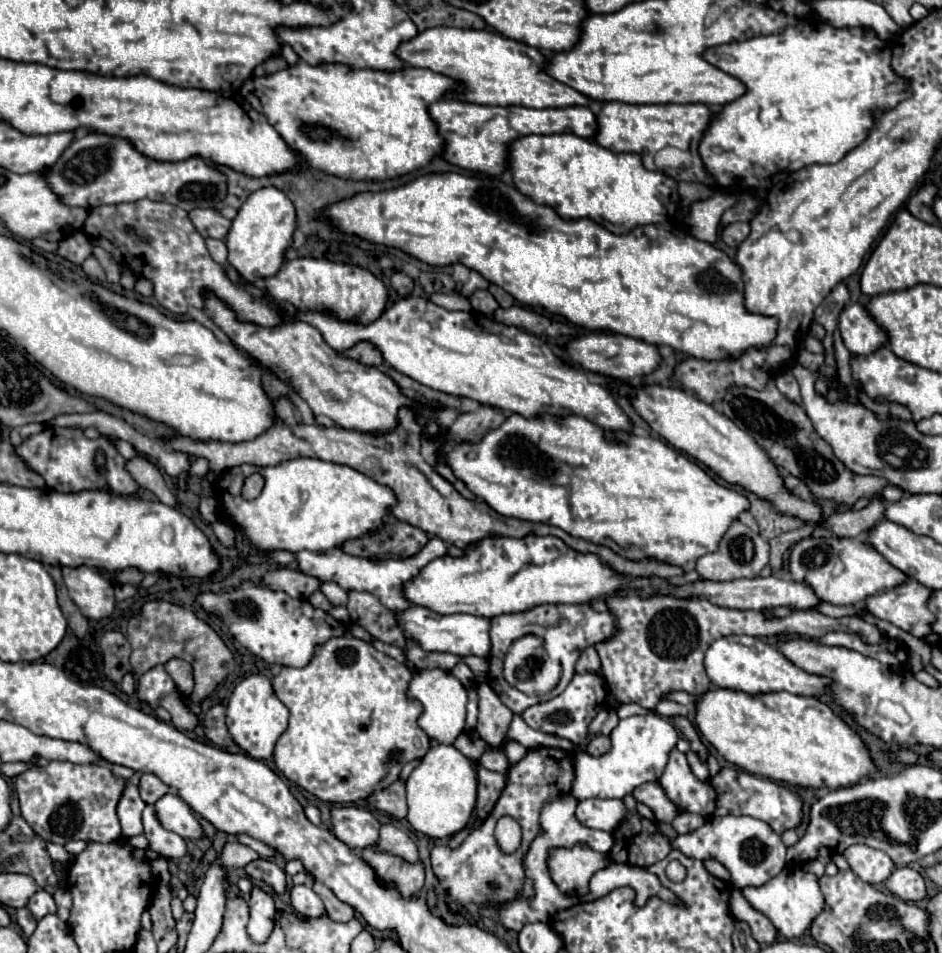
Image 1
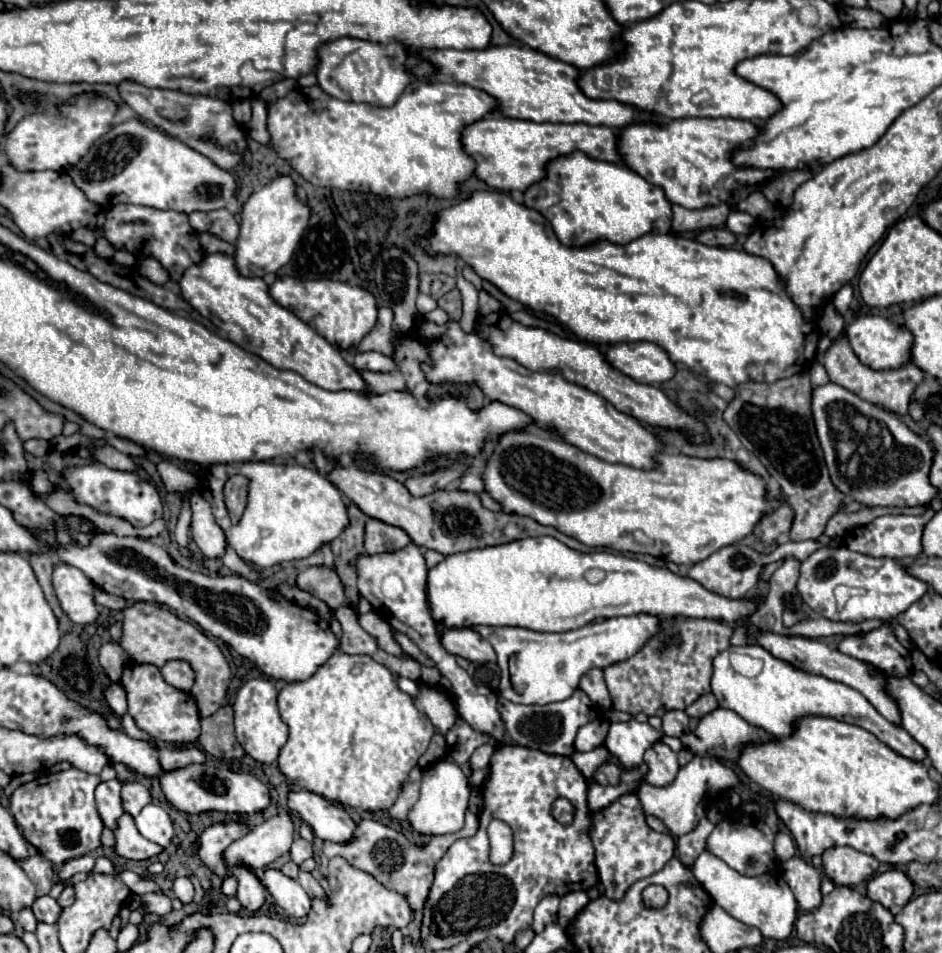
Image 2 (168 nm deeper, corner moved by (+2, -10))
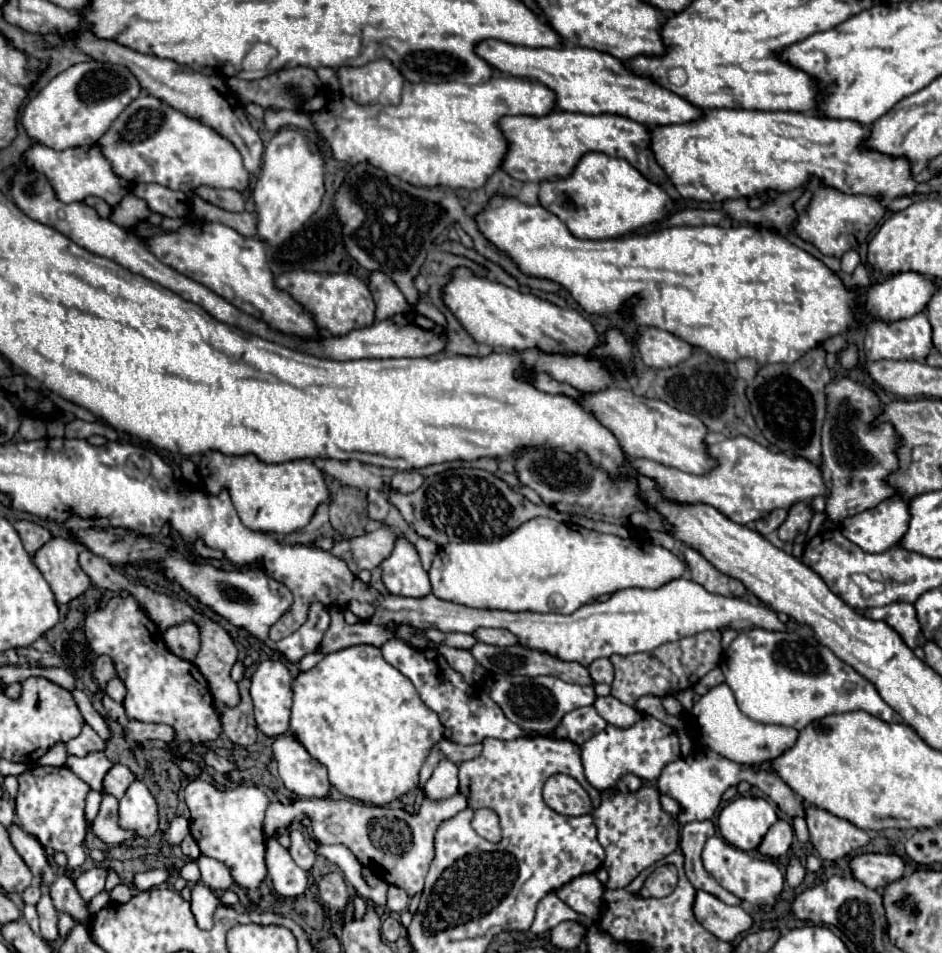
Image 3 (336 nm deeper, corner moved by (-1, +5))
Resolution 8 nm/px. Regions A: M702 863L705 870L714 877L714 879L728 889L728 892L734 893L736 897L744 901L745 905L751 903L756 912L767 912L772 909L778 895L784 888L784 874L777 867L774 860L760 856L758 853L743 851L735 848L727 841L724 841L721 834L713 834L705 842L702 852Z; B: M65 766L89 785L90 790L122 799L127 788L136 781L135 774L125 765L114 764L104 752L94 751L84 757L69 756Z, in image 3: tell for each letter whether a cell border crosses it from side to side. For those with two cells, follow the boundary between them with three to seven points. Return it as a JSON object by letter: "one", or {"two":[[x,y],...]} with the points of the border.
{"A":"one","B":{"two":[[113,763],[102,777],[102,791]]}}

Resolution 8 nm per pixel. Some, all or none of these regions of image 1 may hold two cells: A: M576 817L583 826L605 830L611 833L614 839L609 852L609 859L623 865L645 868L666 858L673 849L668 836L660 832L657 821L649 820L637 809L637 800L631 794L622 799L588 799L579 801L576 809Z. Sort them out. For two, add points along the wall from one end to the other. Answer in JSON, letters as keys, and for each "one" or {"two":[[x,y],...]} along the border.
{"A":{"two":[[622,799],[621,802],[625,807],[625,813],[621,821],[610,832]]}}

